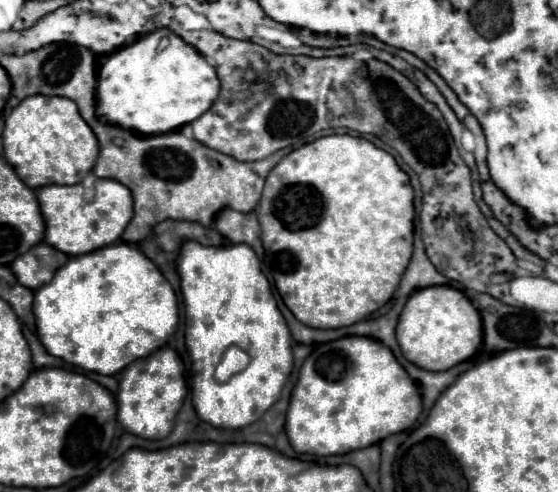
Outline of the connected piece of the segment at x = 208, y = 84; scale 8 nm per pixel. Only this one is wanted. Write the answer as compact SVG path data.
M156 29L108 55L98 75L98 119L144 135L168 133L210 109L220 91L216 69L168 29Z

